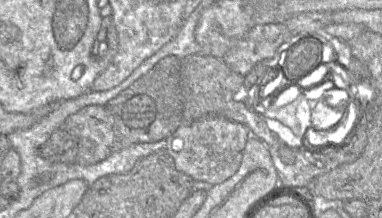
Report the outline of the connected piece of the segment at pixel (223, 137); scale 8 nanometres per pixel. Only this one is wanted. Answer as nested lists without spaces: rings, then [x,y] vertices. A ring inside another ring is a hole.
[[[206,117],[193,123],[183,123],[178,127],[166,139],[166,151],[179,171],[193,180],[215,185],[226,181],[237,172],[250,136],[250,130],[239,122],[225,117]]]

